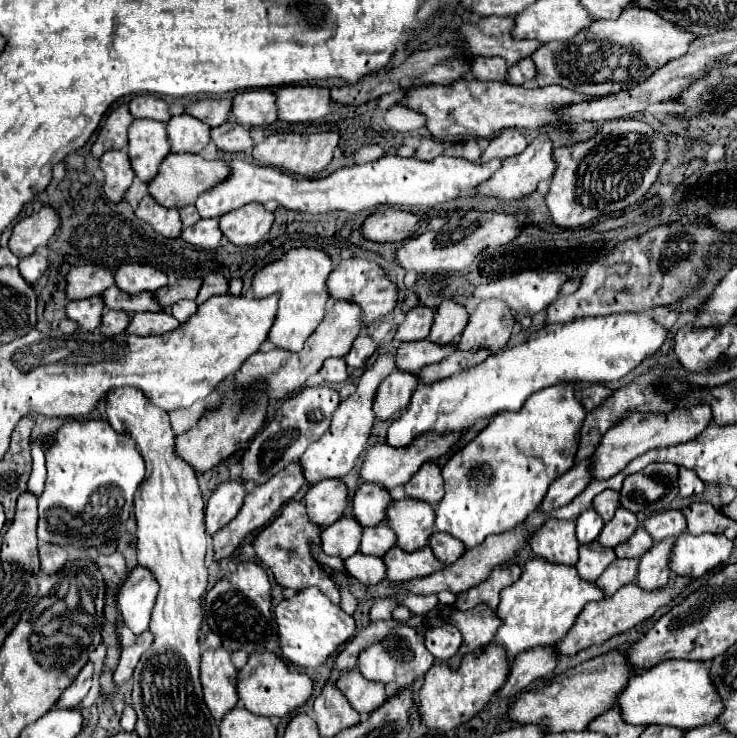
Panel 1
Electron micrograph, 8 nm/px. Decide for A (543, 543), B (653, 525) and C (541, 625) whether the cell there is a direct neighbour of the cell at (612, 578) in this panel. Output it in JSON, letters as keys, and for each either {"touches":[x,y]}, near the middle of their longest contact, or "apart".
{"A":"apart","B":"apart","C":{"touches":[600,589]}}

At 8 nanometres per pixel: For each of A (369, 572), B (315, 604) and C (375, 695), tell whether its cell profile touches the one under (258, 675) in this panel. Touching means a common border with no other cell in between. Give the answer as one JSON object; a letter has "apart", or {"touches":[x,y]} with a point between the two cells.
{"A":"apart","B":{"touches":[285,659]},"C":"apart"}

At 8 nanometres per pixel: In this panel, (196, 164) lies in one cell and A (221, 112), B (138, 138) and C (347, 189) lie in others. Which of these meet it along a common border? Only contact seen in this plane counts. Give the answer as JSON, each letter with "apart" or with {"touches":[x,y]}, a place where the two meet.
{"A":"apart","B":{"touches":[159,167]},"C":{"touches":[215,185]}}

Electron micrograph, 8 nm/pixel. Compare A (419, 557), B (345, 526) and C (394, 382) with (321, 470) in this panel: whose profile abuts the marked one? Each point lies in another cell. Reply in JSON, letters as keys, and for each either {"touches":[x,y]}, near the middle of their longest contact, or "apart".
{"A":"apart","B":"apart","C":{"touches":[375,393]}}

